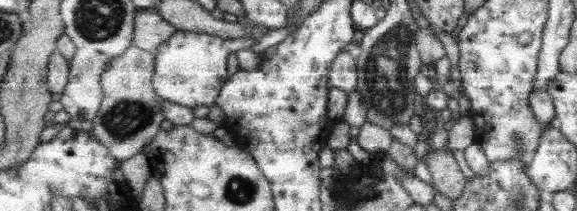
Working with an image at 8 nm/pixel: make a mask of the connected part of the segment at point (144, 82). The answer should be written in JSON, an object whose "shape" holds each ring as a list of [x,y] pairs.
{"shape":[[[130,45],[124,54],[109,62],[108,68],[101,76],[105,97],[92,121],[92,134],[109,147],[110,152],[121,162],[145,152],[153,138],[161,132],[165,119],[165,98],[157,93],[153,85],[157,57],[150,51]]]}

